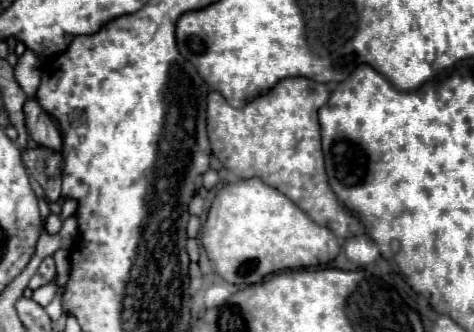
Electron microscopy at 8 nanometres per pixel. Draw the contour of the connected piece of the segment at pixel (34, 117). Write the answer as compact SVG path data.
M28 98L24 104L24 114L26 114L26 126L30 130L30 136L36 140L36 144L52 148L52 150L62 150L62 136L44 108L40 108L36 98Z

